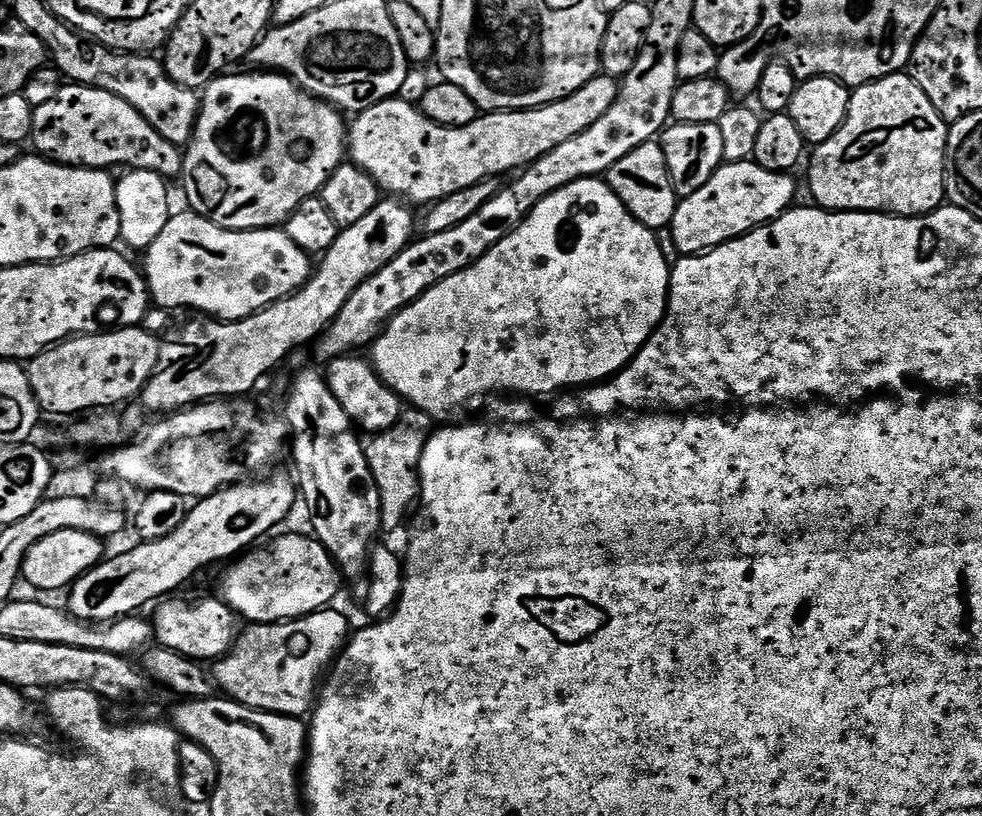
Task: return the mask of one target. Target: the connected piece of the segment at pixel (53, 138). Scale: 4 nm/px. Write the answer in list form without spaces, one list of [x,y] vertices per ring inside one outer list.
[[[65,83],[57,90],[54,98],[32,109],[33,144],[39,155],[57,163],[69,164],[71,168],[98,168],[101,170],[115,169],[115,164],[128,164],[129,169],[150,170],[165,178],[179,177],[182,172],[182,152],[177,145],[171,144],[158,132],[146,118],[130,106],[118,94],[110,94],[101,88],[91,88],[85,84]]]

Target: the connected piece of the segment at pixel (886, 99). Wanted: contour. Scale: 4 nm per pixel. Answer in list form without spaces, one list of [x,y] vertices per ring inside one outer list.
[[[895,72],[893,76],[887,76],[881,80],[875,80],[869,84],[863,84],[861,88],[855,89],[848,97],[848,109],[846,118],[842,122],[840,129],[826,142],[815,145],[816,152],[807,161],[808,164],[808,188],[812,191],[812,196],[817,205],[827,208],[829,212],[887,212],[889,216],[925,216],[928,212],[934,212],[945,203],[946,193],[944,191],[944,159],[946,158],[946,146],[948,145],[949,121],[934,110],[934,102],[926,98],[926,90],[918,86],[918,82],[912,80],[911,75],[904,72]]]

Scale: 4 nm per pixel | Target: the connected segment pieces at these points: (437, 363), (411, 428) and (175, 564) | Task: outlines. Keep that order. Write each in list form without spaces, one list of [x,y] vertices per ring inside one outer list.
[[[589,178],[589,179],[586,179],[586,180],[579,180],[579,181],[578,181],[578,182],[570,182],[570,183],[569,183],[569,184],[567,184],[567,185],[566,185],[566,186],[562,186],[562,187],[561,187],[561,188],[560,188],[560,189],[559,189],[559,190],[558,190],[558,191],[557,191],[557,192],[552,192],[552,193],[551,193],[551,194],[550,194],[550,195],[548,195],[548,196],[547,196],[547,197],[546,197],[546,198],[542,198],[542,202],[538,202],[538,206],[534,206],[534,207],[533,207],[533,208],[532,208],[532,212],[531,212],[531,213],[530,213],[530,214],[529,214],[529,215],[528,215],[528,217],[526,217],[526,219],[524,219],[524,221],[523,221],[523,222],[522,222],[522,223],[520,223],[520,224],[519,224],[519,226],[517,226],[517,227],[516,227],[516,228],[515,228],[515,230],[514,230],[514,231],[512,231],[512,232],[511,232],[511,233],[510,233],[510,234],[509,234],[509,235],[508,235],[508,236],[507,236],[507,237],[506,237],[506,238],[502,238],[502,242],[498,242],[498,246],[494,246],[494,247],[493,247],[493,248],[492,248],[492,249],[491,249],[491,250],[489,250],[489,252],[488,252],[488,253],[486,253],[486,255],[485,255],[485,256],[483,256],[483,258],[482,258],[482,259],[481,259],[481,260],[479,260],[479,261],[478,261],[478,263],[477,263],[477,264],[473,264],[473,265],[472,265],[472,267],[471,267],[471,268],[467,268],[467,269],[466,269],[466,270],[462,270],[462,271],[461,271],[461,272],[459,272],[459,273],[458,273],[458,274],[454,274],[454,275],[453,275],[453,276],[451,276],[451,277],[450,277],[450,278],[446,278],[446,279],[445,279],[445,280],[443,280],[443,281],[442,281],[442,282],[438,282],[438,283],[437,283],[437,284],[435,284],[435,285],[434,285],[434,287],[433,287],[433,288],[431,288],[431,289],[430,289],[430,290],[426,290],[426,294],[422,294],[422,295],[421,295],[421,296],[420,296],[420,297],[418,297],[418,299],[417,299],[417,300],[416,300],[416,301],[414,301],[414,302],[413,302],[413,303],[412,303],[412,304],[408,304],[408,305],[406,305],[406,306],[405,306],[405,307],[404,307],[404,309],[403,309],[403,310],[402,310],[402,311],[401,311],[401,312],[399,312],[399,314],[397,314],[397,315],[396,315],[396,317],[395,317],[395,318],[394,318],[394,319],[392,319],[392,321],[390,321],[390,322],[389,322],[389,324],[388,324],[388,325],[386,325],[386,327],[384,327],[384,330],[383,330],[383,332],[381,332],[381,333],[380,333],[380,335],[379,335],[379,336],[377,336],[377,337],[376,337],[376,339],[375,339],[375,340],[373,340],[373,341],[372,341],[372,343],[371,343],[371,345],[370,345],[370,353],[371,353],[371,352],[372,352],[372,356],[371,356],[371,355],[370,355],[370,363],[371,363],[371,365],[372,365],[372,367],[373,367],[373,368],[375,368],[375,370],[376,370],[376,373],[377,373],[377,374],[379,374],[379,376],[381,376],[381,377],[382,377],[382,379],[383,379],[383,380],[385,380],[385,382],[387,382],[387,383],[388,383],[388,384],[389,384],[389,386],[390,386],[390,387],[392,387],[392,389],[394,389],[394,391],[395,391],[395,392],[396,392],[396,395],[397,395],[397,396],[399,396],[399,397],[400,397],[400,399],[401,399],[401,401],[404,401],[404,402],[407,402],[407,403],[408,403],[408,400],[409,400],[409,402],[410,402],[410,403],[412,403],[412,404],[413,404],[413,406],[414,406],[414,407],[416,407],[416,408],[421,408],[421,410],[422,410],[422,411],[424,411],[424,412],[425,412],[425,414],[426,414],[426,415],[428,415],[428,416],[444,416],[444,415],[446,415],[446,414],[447,414],[447,412],[448,412],[448,411],[450,411],[450,410],[451,410],[451,408],[456,408],[456,407],[458,407],[458,406],[459,406],[459,404],[468,404],[468,403],[470,403],[470,402],[471,402],[471,400],[476,400],[476,399],[478,399],[478,398],[479,398],[479,396],[488,396],[488,395],[490,395],[490,394],[491,394],[491,392],[512,392],[512,393],[508,393],[508,394],[515,394],[515,395],[516,395],[516,396],[517,396],[517,397],[520,397],[520,398],[536,398],[536,397],[532,397],[532,396],[548,396],[548,395],[550,395],[550,394],[551,394],[551,392],[560,392],[560,391],[561,391],[561,392],[560,392],[560,393],[563,393],[563,392],[564,392],[564,391],[565,391],[565,390],[580,390],[580,389],[583,389],[583,388],[584,388],[584,387],[585,387],[585,386],[591,386],[591,385],[594,385],[594,384],[599,384],[599,383],[601,383],[601,382],[603,382],[603,381],[606,381],[606,380],[611,380],[611,379],[612,379],[612,377],[613,377],[613,376],[617,376],[617,375],[618,375],[618,374],[619,374],[619,372],[621,372],[621,370],[623,370],[623,369],[624,369],[624,367],[626,367],[626,365],[628,365],[628,364],[629,364],[629,363],[630,363],[630,361],[632,361],[632,359],[634,359],[634,357],[635,357],[635,356],[636,356],[636,355],[637,355],[637,354],[638,354],[638,350],[642,350],[642,346],[643,346],[643,345],[644,345],[644,344],[645,344],[645,343],[646,343],[646,341],[648,341],[648,339],[650,339],[650,338],[651,338],[651,337],[652,337],[652,335],[653,335],[653,334],[654,334],[654,330],[655,330],[655,329],[656,329],[656,328],[658,328],[658,327],[659,327],[659,326],[660,326],[660,323],[661,323],[661,322],[662,322],[662,318],[663,318],[663,317],[664,317],[664,315],[665,315],[665,314],[666,314],[666,310],[667,310],[667,309],[668,309],[668,278],[669,278],[669,275],[670,275],[670,265],[669,265],[669,264],[668,264],[668,263],[667,263],[667,262],[666,262],[666,260],[665,260],[665,259],[664,259],[664,258],[663,258],[663,256],[662,256],[662,251],[661,251],[661,250],[660,250],[660,249],[659,249],[659,244],[658,244],[658,242],[657,242],[657,241],[656,241],[656,233],[655,233],[655,231],[653,231],[653,229],[650,229],[650,228],[648,228],[648,227],[647,227],[647,226],[646,226],[646,225],[645,225],[645,224],[643,224],[643,223],[642,223],[642,222],[638,222],[638,221],[637,221],[637,220],[635,220],[635,218],[634,218],[634,217],[632,217],[632,215],[630,215],[630,214],[629,214],[629,212],[628,212],[628,211],[627,211],[627,210],[626,210],[626,206],[625,206],[625,205],[624,205],[624,203],[622,203],[622,202],[621,202],[621,200],[619,200],[619,199],[618,199],[618,198],[617,198],[617,196],[616,196],[616,195],[615,195],[615,194],[614,194],[614,190],[613,190],[613,189],[612,189],[612,187],[610,187],[610,185],[608,185],[608,184],[607,184],[607,183],[606,183],[606,182],[605,182],[605,181],[604,181],[604,180],[603,180],[603,179],[600,179],[600,178]]]
[[[400,420],[394,427],[377,433],[371,440],[373,441],[368,442],[365,449],[381,498],[382,529],[385,533],[394,532],[401,526],[411,506],[413,509],[419,499],[419,468],[427,437],[425,432],[412,423]]]
[[[290,475],[282,476],[280,478],[274,478],[271,482],[260,482],[257,485],[248,484],[249,482],[237,482],[229,485],[227,488],[222,488],[220,491],[214,493],[213,496],[205,496],[203,498],[197,499],[195,503],[189,507],[188,517],[184,522],[173,533],[171,533],[168,537],[164,537],[161,540],[148,541],[145,540],[143,542],[137,543],[137,548],[132,548],[129,552],[120,552],[116,557],[111,560],[111,558],[105,558],[100,561],[99,564],[96,565],[95,568],[90,569],[87,574],[81,576],[79,580],[76,581],[75,584],[71,585],[70,593],[72,592],[72,597],[69,598],[67,607],[70,609],[72,615],[78,617],[80,620],[90,620],[93,622],[111,622],[114,620],[122,620],[126,616],[131,616],[133,614],[139,613],[141,610],[140,607],[143,604],[148,604],[151,600],[159,601],[161,598],[171,597],[173,594],[179,593],[176,592],[180,587],[183,586],[187,580],[192,580],[196,575],[199,574],[203,568],[208,568],[211,564],[216,564],[219,560],[224,560],[223,562],[231,561],[233,558],[239,557],[241,553],[245,550],[251,549],[253,547],[252,544],[255,540],[260,540],[264,535],[267,534],[271,528],[276,528],[280,523],[283,522],[284,519],[287,518],[288,515],[292,512],[292,507],[295,506],[296,500],[298,502],[298,484],[295,479]]]

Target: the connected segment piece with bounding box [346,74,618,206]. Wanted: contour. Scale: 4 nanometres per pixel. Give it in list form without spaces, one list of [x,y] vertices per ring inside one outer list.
[[[599,75],[586,82],[586,86],[582,86],[582,90],[574,90],[574,94],[570,94],[566,98],[562,98],[553,104],[543,104],[540,108],[522,108],[514,112],[484,112],[477,115],[474,122],[470,122],[470,126],[462,126],[461,128],[443,128],[440,124],[435,124],[430,118],[426,118],[416,104],[399,98],[383,100],[374,106],[370,106],[365,112],[359,113],[355,117],[356,120],[351,121],[348,128],[348,138],[346,141],[347,151],[350,153],[351,163],[358,165],[366,174],[370,174],[370,178],[374,178],[374,182],[379,186],[381,193],[387,194],[392,198],[399,198],[401,201],[407,202],[409,205],[424,204],[423,206],[431,206],[437,200],[446,198],[450,194],[458,194],[462,190],[466,190],[475,184],[481,184],[484,180],[500,178],[503,172],[515,173],[517,170],[523,170],[530,164],[535,164],[538,158],[542,158],[550,150],[554,150],[554,146],[562,146],[562,142],[570,142],[570,138],[574,138],[574,134],[582,134],[582,130],[590,130],[590,126],[594,126],[594,122],[598,122],[598,118],[602,118],[602,114],[606,114],[606,110],[610,110],[610,106],[614,106],[614,98],[618,91],[618,84],[613,77]]]

